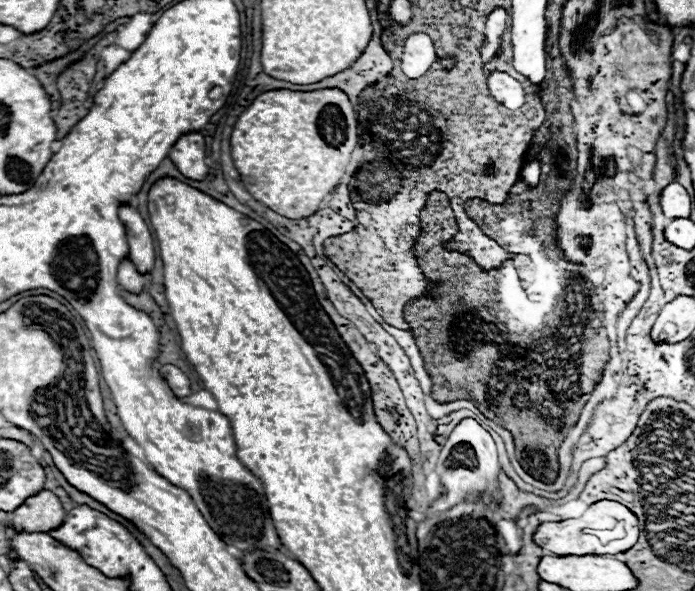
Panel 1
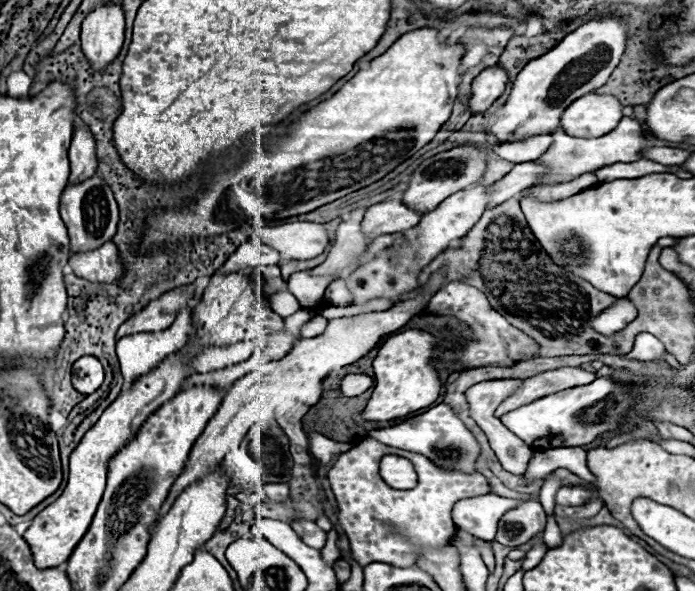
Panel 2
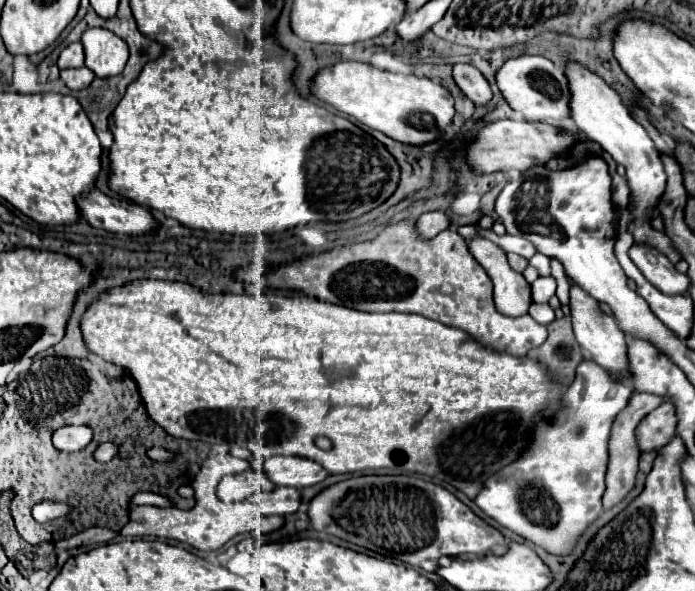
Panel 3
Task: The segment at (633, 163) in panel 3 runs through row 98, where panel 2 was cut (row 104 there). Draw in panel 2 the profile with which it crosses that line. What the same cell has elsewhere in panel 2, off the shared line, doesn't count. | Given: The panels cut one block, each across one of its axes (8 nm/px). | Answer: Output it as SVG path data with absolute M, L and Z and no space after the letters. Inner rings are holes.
M586 94L572 102L562 118L562 128L578 138L598 138L608 134L622 118L622 104L616 96Z

